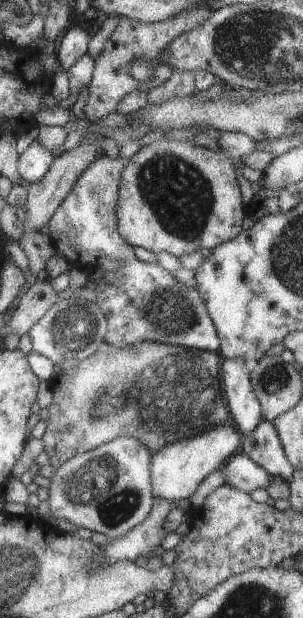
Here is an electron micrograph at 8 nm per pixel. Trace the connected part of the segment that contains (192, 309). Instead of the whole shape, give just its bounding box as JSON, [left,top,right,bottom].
[47,155,220,352]

